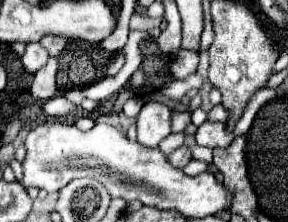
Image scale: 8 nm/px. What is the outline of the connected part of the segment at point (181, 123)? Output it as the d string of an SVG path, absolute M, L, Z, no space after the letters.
M172 112L172 132L184 132L188 124L190 124L188 112Z

